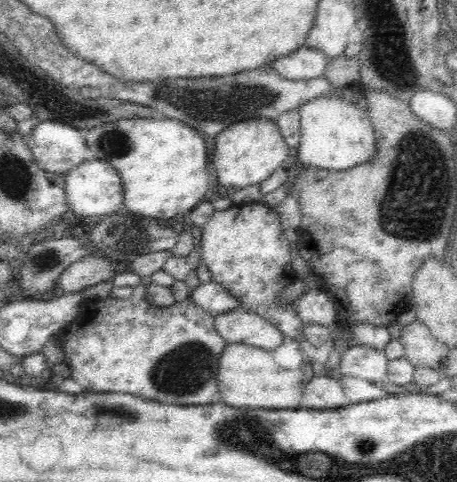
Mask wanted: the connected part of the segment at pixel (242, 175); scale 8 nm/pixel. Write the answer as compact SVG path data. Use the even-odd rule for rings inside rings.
M246 119L228 125L219 133L215 142L213 165L218 175L219 190L224 192L229 187L238 190L250 185L259 186L278 167L284 165L289 151L276 120Z

